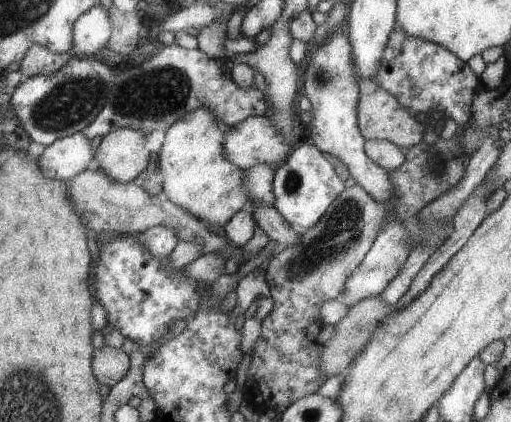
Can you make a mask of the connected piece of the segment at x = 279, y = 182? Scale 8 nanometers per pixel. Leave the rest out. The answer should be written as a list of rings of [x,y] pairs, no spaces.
[[[308,142],[302,147],[293,148],[289,155],[278,165],[274,173],[274,194],[273,206],[276,211],[290,224],[307,230],[318,221],[328,207],[334,203],[334,199],[344,189],[344,182],[338,178],[331,164],[322,156],[322,152]]]

